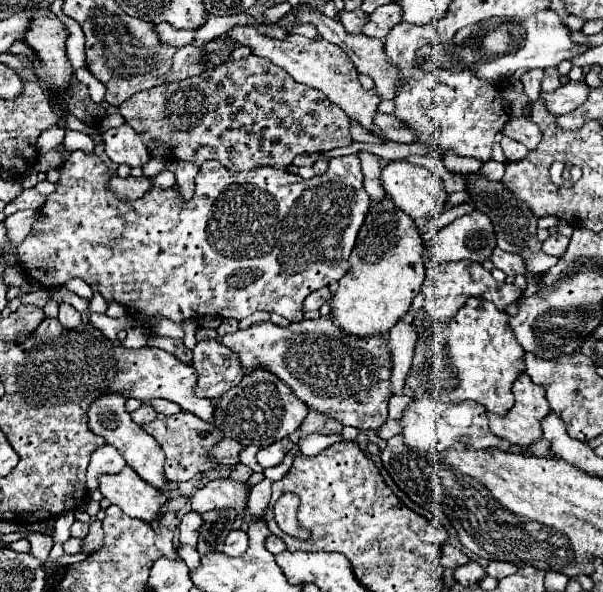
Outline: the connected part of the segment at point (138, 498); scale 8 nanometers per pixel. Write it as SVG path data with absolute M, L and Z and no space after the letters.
M126 466L120 474L100 476L100 492L124 514L144 522L162 518L162 506L170 502L170 496L148 486L148 482L144 482L130 466Z

